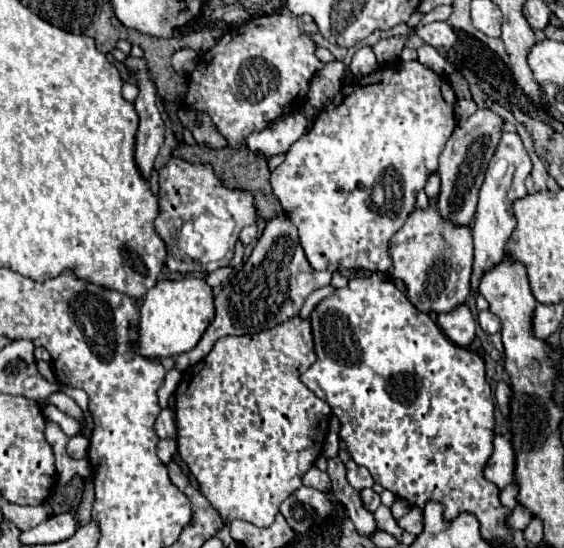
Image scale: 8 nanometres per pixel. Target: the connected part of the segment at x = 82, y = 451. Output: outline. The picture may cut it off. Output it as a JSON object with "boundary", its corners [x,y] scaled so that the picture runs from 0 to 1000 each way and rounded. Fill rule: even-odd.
{"boundary":[[[135,794],[122,801],[119,810],[119,827],[131,838],[152,836],[156,828],[158,803],[149,796]]]}

